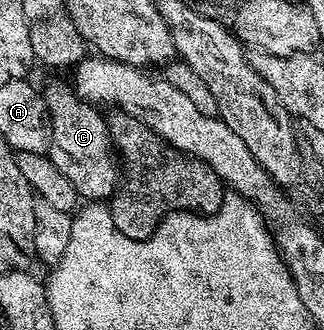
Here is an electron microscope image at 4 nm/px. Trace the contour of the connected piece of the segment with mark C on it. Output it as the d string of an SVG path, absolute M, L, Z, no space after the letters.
M54 82L44 90L46 112L53 149L59 150L70 162L58 162L60 172L72 180L79 199L106 200L120 185L120 170L116 165L114 142L110 139L110 126L99 107L86 102L69 85Z

